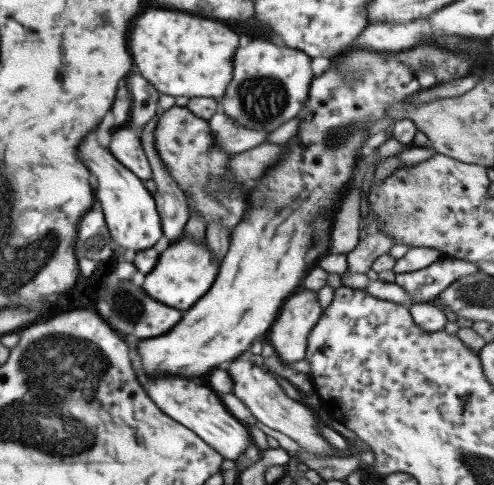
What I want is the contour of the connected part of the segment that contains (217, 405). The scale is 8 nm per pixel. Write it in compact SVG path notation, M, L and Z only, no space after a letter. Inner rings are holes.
M158 376L148 382L148 396L154 400L154 404L166 412L166 416L174 418L182 426L190 428L196 432L205 444L213 448L224 459L236 461L236 459L246 453L253 439L248 431L247 425L242 424L224 406L220 394L206 386L192 384L192 380L180 378L180 376Z

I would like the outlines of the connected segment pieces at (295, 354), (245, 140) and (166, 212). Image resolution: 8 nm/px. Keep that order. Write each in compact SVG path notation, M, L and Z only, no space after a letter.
M304 290L292 294L270 327L270 344L286 365L306 358L308 336L323 315L318 292Z
M222 110L216 111L209 120L210 131L212 131L212 139L226 151L232 152L232 155L238 152L244 152L266 143L269 132L262 130L248 130L240 124L236 124L232 118L228 118Z
M164 94L160 98L160 104L158 104L158 110L156 110L156 117L152 118L150 122L146 122L143 128L143 136L141 138L142 146L144 152L146 152L147 159L149 160L150 167L153 171L153 180L155 181L157 190L153 193L153 198L155 199L155 206L157 207L157 212L160 215L161 225L163 229L163 236L168 240L168 245L176 243L185 234L185 226L188 222L189 209L187 208L187 203L183 193L178 189L178 186L173 182L173 179L169 176L168 172L164 169L164 164L154 148L154 129L156 129L156 123L160 119L162 113L168 111L176 104L176 98L174 96L168 96Z

